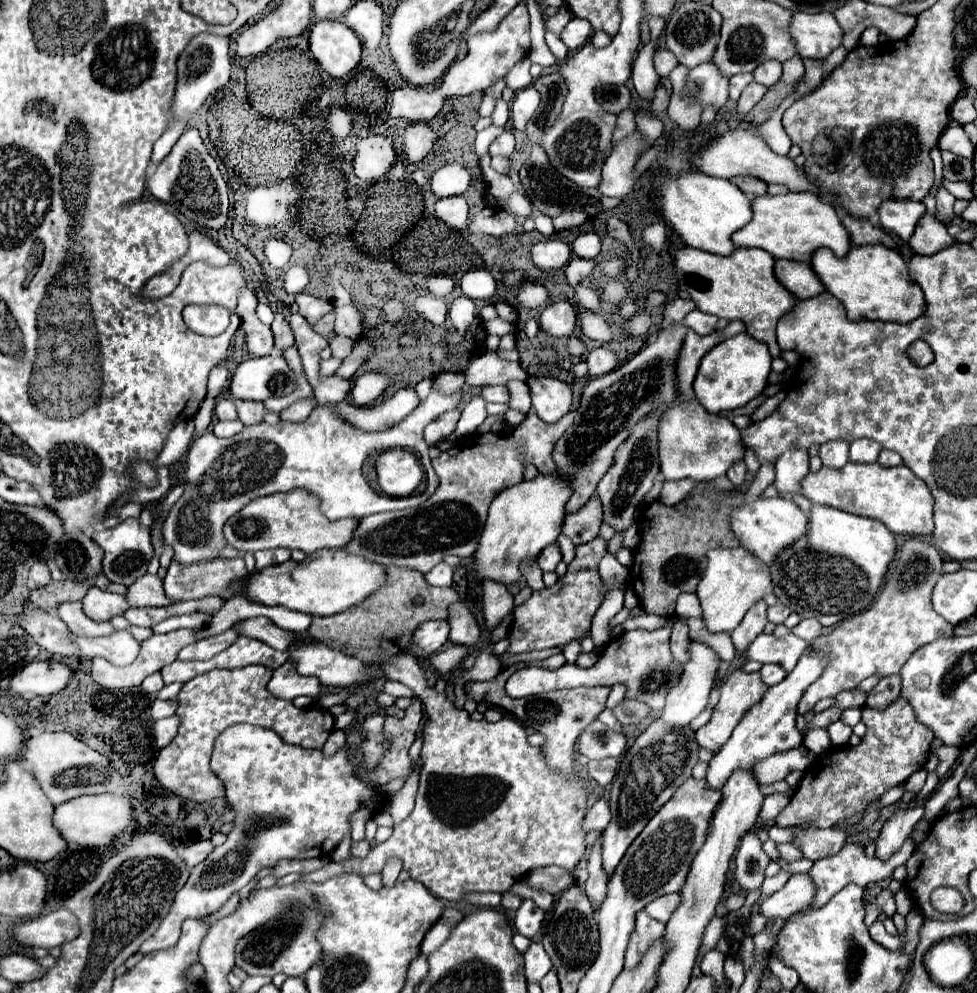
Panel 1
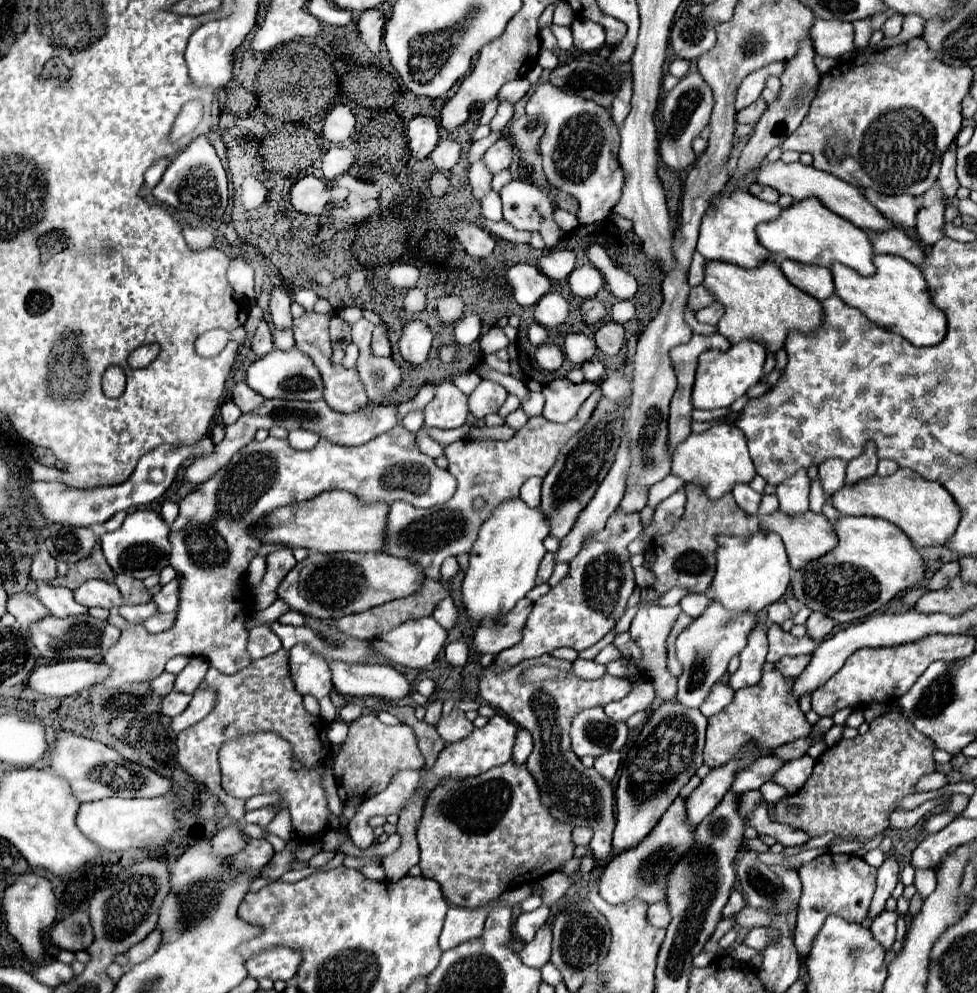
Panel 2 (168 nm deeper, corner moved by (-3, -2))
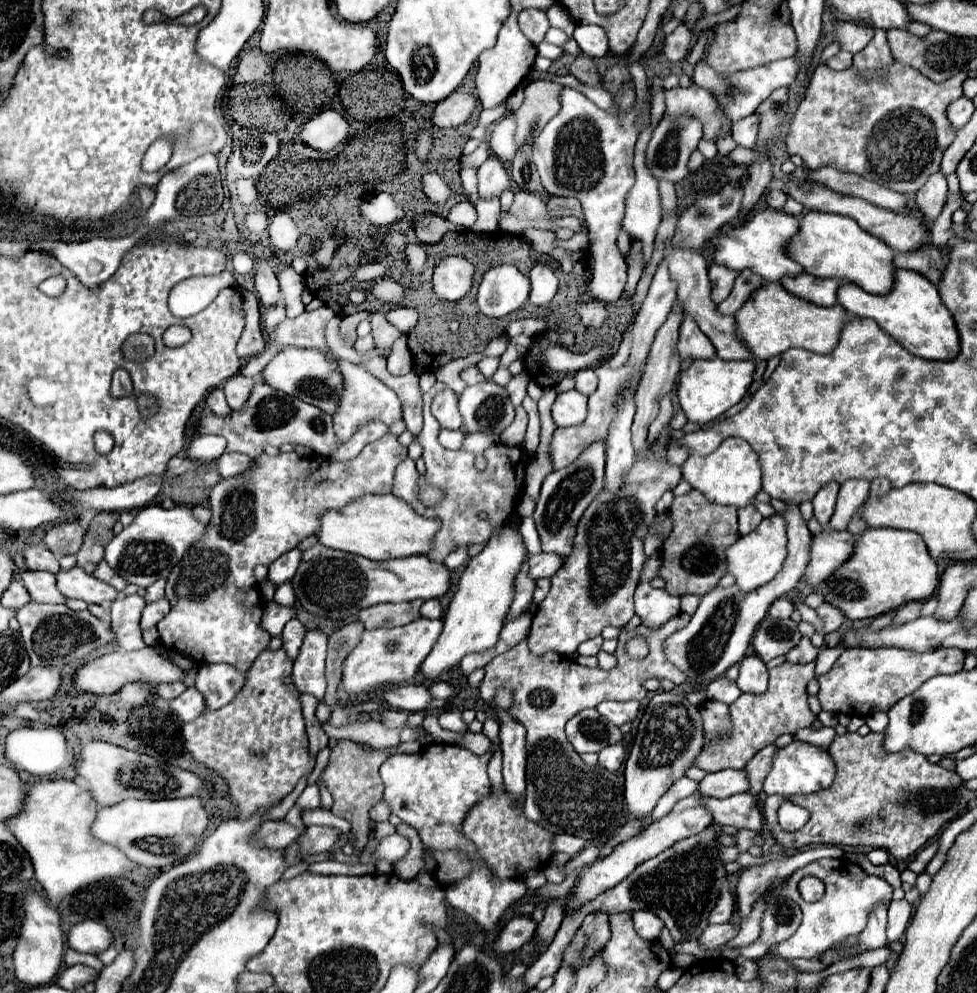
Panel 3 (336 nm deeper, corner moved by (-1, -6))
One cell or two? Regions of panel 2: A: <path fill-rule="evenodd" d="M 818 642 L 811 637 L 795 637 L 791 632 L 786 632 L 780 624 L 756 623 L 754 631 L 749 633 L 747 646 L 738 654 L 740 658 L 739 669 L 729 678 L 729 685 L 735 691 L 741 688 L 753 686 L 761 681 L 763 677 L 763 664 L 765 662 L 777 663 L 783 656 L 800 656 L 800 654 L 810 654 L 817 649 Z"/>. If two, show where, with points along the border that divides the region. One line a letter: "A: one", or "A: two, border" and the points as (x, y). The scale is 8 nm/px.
A: two, border (768, 623), (765, 632), (767, 638), (766, 660)

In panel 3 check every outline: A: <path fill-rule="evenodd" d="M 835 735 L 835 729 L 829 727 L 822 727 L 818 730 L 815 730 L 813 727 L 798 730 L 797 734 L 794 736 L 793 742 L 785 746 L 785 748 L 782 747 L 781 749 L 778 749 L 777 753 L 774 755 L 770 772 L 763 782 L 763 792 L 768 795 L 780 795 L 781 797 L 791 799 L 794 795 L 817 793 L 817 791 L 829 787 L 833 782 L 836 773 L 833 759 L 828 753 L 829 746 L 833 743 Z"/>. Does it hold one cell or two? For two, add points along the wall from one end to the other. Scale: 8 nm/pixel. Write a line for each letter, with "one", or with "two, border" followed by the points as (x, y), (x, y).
A: two, border (794, 740), (806, 741), (827, 751)

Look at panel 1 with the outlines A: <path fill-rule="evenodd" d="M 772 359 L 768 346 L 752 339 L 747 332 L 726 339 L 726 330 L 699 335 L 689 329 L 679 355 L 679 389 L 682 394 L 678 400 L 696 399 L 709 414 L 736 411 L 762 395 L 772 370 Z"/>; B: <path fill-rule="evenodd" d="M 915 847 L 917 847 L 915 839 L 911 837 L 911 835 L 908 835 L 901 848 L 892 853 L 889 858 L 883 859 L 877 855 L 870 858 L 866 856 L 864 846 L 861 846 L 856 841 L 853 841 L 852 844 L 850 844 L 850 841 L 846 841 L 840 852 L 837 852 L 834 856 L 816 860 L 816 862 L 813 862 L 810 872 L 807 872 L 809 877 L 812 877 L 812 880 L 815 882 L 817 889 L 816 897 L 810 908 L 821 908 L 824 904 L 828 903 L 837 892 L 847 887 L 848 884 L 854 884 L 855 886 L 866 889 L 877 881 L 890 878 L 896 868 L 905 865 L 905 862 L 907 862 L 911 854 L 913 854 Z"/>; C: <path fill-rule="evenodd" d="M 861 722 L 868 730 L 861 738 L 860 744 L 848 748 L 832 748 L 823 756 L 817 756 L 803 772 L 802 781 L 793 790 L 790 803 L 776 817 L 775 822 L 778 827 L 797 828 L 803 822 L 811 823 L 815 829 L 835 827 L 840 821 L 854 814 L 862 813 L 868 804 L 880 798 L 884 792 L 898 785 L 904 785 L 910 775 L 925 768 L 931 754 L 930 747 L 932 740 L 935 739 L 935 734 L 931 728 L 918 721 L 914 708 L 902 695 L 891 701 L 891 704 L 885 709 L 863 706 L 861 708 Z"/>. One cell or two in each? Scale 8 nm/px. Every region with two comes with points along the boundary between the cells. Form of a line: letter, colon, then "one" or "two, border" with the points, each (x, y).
A: two, border (727, 339), (720, 341), (712, 347), (700, 360), (692, 381), (692, 391), (695, 398)
B: one
C: one

